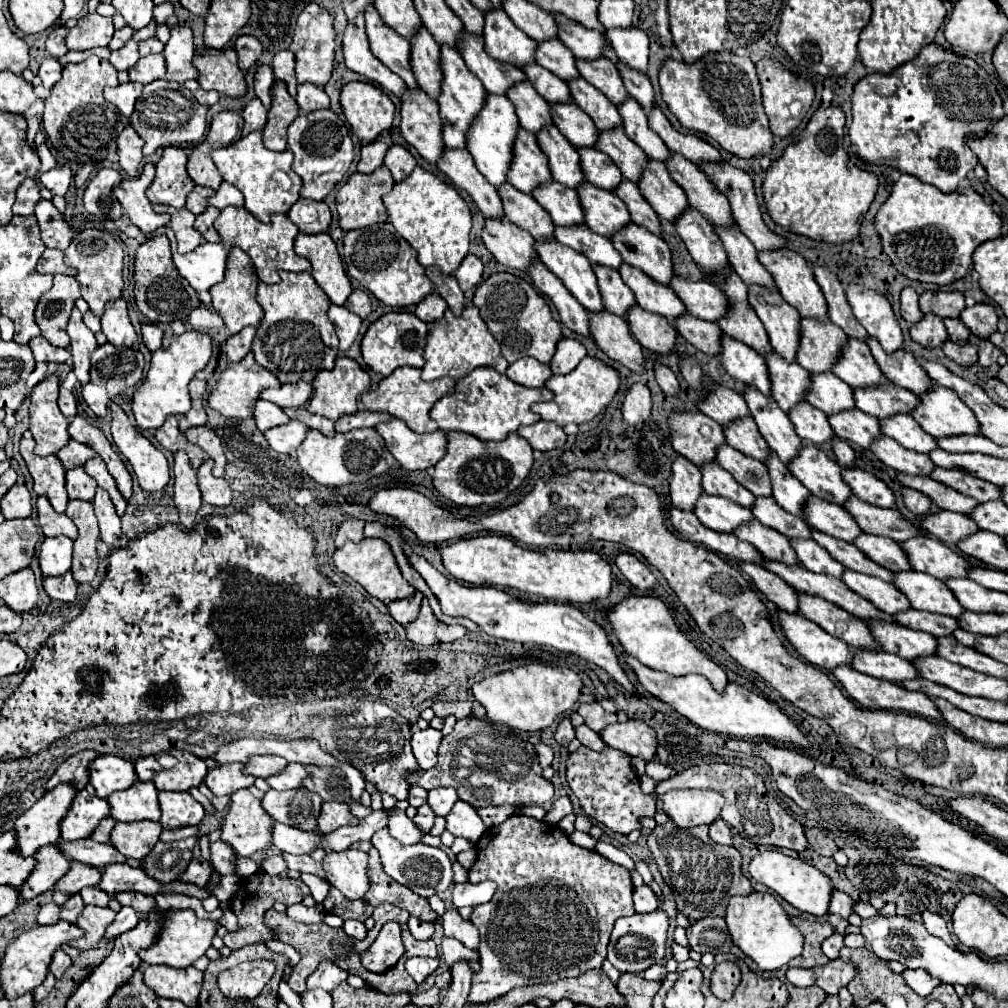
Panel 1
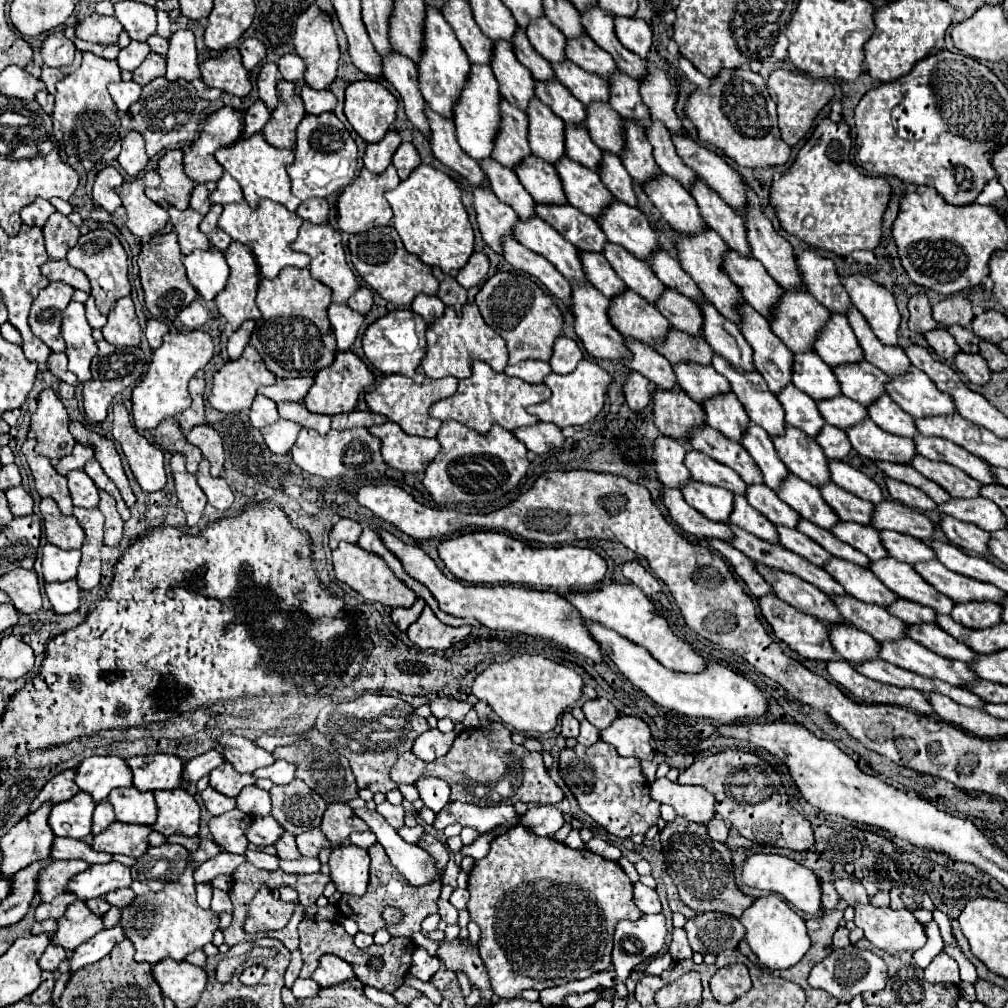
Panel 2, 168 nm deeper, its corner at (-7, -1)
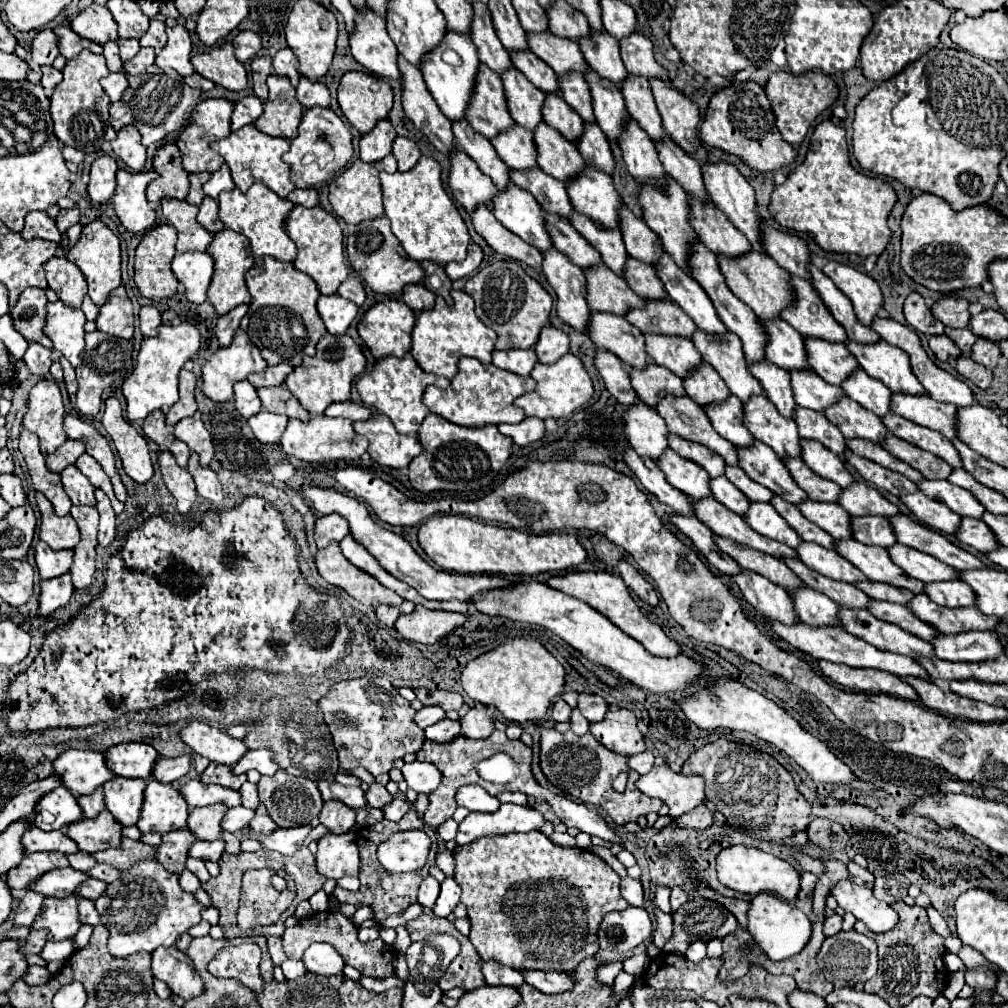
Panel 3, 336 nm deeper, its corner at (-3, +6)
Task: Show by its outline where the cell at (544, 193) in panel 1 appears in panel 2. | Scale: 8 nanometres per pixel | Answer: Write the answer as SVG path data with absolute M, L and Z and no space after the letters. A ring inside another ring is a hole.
M529 156L515 170L525 190L539 204L567 204L567 196L563 192L563 184L559 180L553 164L539 160L537 156Z

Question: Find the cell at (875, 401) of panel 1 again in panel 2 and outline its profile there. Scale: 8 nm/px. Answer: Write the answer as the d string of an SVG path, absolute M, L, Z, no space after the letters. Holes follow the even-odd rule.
M865 360L861 364L833 368L833 372L839 378L843 396L863 404L865 408L885 394L885 384L891 380L885 372L881 372L879 368L871 366Z

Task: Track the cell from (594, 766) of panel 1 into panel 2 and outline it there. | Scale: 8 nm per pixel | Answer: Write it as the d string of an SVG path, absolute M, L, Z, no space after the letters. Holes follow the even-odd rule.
M603 740L589 748L581 744L577 744L577 748L565 748L559 756L561 776L577 798L581 810L607 832L619 838L631 838L633 834L645 834L657 824L661 804L651 800L649 782L641 774L637 758L619 756L617 750Z

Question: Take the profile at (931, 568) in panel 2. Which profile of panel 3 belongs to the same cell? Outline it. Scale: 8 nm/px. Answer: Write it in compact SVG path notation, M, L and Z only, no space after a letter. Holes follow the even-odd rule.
M891 545L887 547L887 553L891 557L891 561L901 567L909 577L919 579L923 583L929 581L955 581L957 571L949 569L947 565L943 565L939 559L929 557L925 553L919 553L917 549L907 549L907 545Z

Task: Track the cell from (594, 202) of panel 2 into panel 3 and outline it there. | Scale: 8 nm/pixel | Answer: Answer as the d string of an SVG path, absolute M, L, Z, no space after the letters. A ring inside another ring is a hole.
M545 121L539 125L539 129L535 129L533 135L539 151L539 167L551 177L565 183L585 167L585 161L579 157L575 143L563 139L563 135L555 133L555 129L551 129Z

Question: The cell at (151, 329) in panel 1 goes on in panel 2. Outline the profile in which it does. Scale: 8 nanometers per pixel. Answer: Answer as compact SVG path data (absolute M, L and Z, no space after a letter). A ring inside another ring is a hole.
M149 320L147 322L147 328L145 328L145 336L147 336L147 340L149 340L149 346L155 350L155 348L159 348L161 344L163 344L163 334L167 334L169 332L169 328L163 324L163 322L159 322L159 320Z

